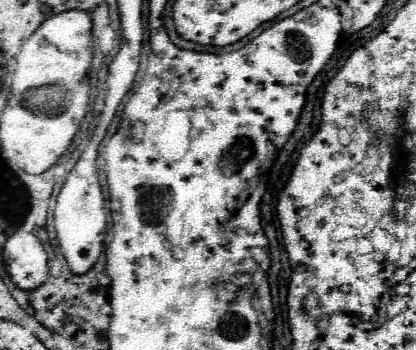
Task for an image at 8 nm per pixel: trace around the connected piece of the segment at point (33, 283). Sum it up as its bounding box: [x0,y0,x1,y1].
[2,231,48,289]

